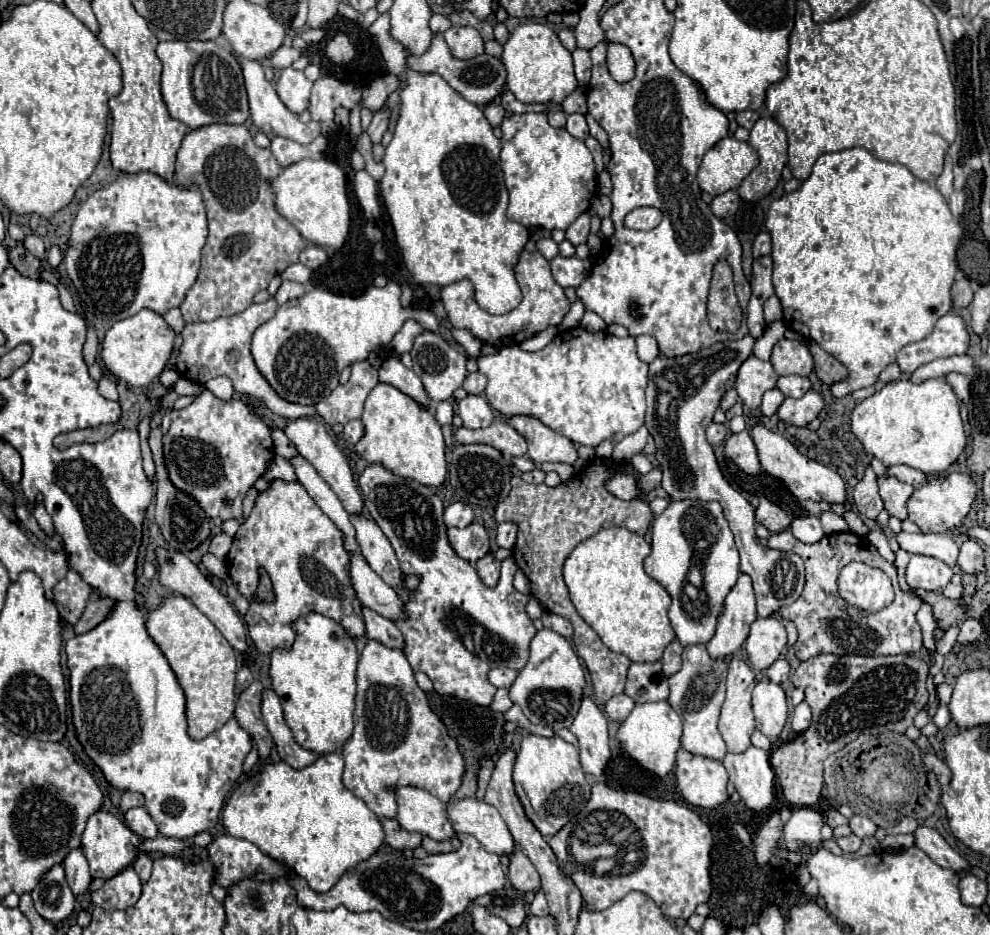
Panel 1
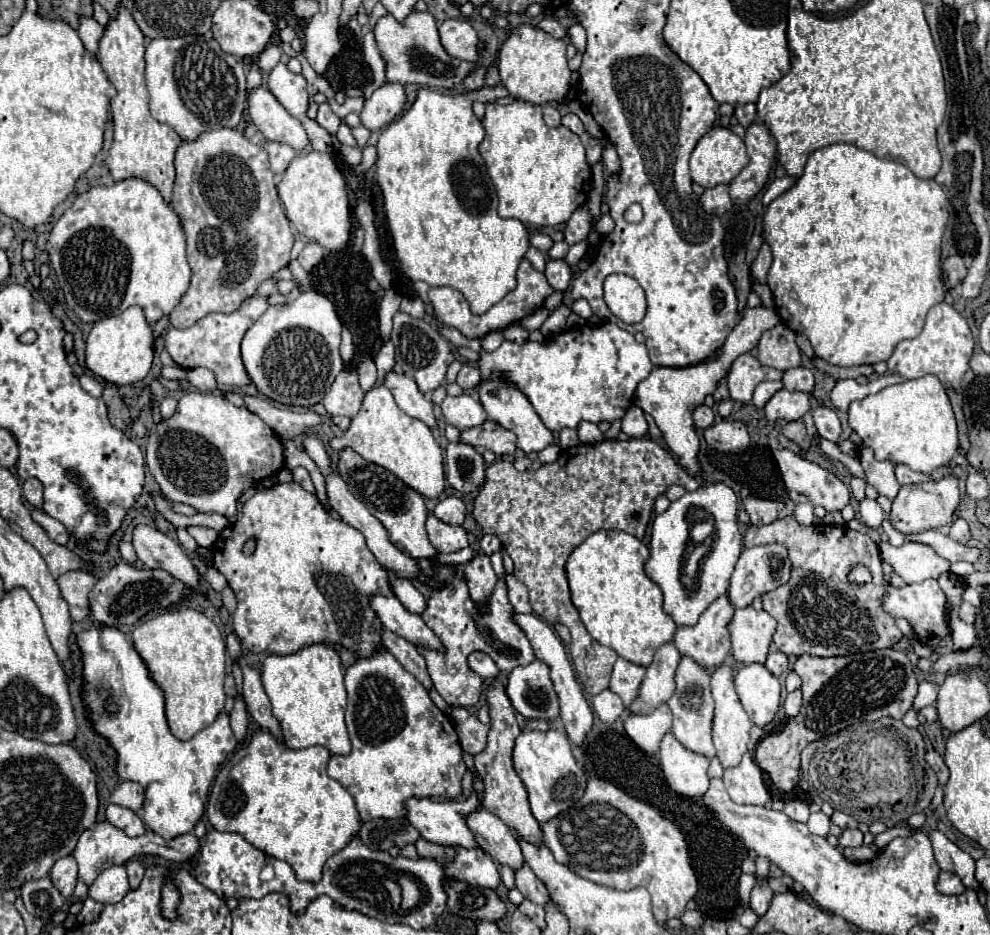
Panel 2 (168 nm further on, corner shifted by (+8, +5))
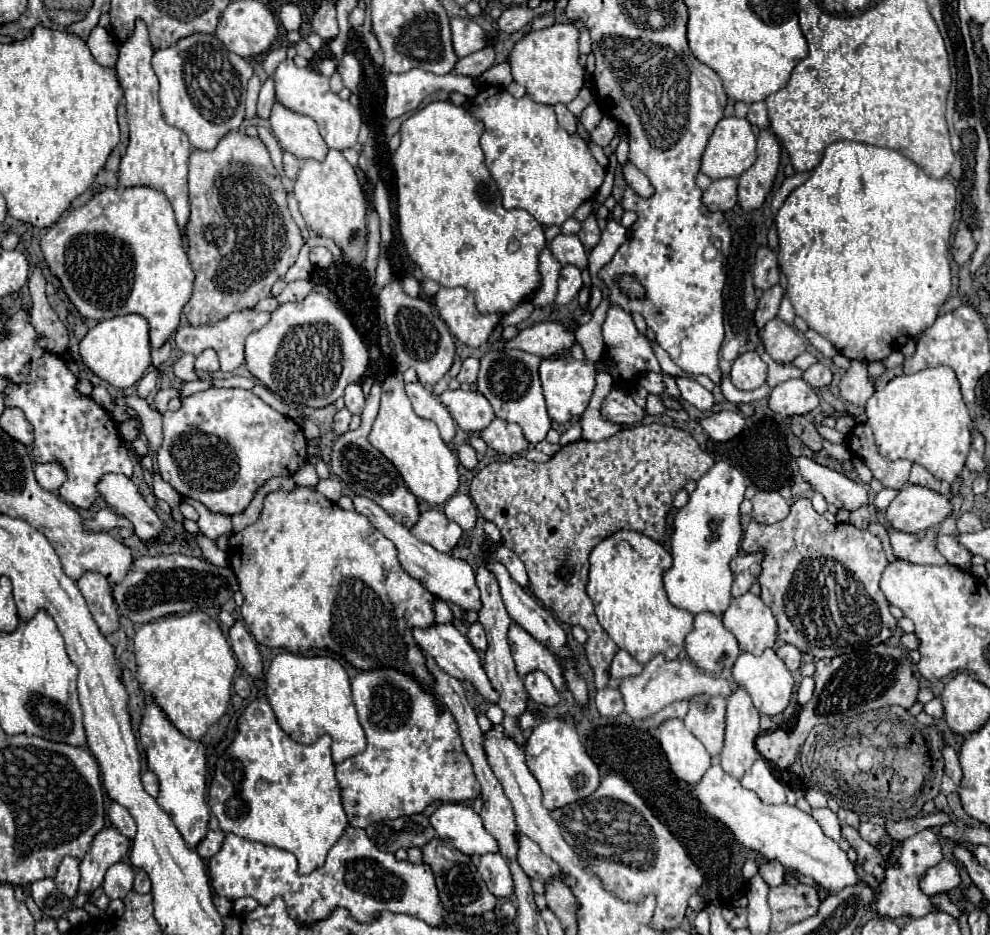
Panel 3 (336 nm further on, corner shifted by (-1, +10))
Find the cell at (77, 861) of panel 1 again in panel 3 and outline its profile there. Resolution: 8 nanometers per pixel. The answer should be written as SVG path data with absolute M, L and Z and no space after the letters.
M66 856L54 876L56 888L66 894L68 898L74 898L78 892L78 882L80 882L80 870L78 870L78 860L72 856Z

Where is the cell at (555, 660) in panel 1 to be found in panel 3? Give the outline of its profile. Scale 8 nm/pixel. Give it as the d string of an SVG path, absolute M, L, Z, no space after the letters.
M530 672L524 680L528 696L542 706L554 706L558 704L558 690L552 686L550 678L544 672Z

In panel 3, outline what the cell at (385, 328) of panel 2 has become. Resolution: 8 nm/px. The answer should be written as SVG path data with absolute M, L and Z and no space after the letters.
M406 276L406 278L400 280L400 286L404 288L404 292L406 292L408 296L412 296L412 298L418 298L418 296L420 296L420 282L418 282L416 278Z

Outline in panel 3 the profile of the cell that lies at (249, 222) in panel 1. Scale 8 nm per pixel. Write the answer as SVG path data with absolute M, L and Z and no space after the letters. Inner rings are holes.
M234 130L218 142L216 150L194 150L190 154L188 186L190 222L186 238L196 280L184 314L192 326L204 326L216 324L232 312L248 310L262 298L272 296L272 284L284 278L296 262L304 238L288 212L284 186L260 138L242 136ZM200 172L210 172L214 182L204 184L198 178ZM198 192L208 192L208 206L198 206ZM206 208L216 212L216 222L206 222Z

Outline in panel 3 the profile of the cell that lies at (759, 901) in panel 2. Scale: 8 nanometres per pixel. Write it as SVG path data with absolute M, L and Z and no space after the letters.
M766 862L760 866L762 878L768 882L768 886L780 886L784 884L784 866L780 862Z

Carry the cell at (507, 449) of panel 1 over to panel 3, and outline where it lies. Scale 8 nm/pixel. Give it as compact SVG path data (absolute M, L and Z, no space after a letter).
M494 418L490 426L480 432L480 436L492 450L506 456L520 454L530 446L522 434L522 428L518 424L504 422L502 418Z

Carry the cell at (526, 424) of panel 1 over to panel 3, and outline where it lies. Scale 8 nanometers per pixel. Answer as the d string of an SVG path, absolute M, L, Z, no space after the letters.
M490 350L480 358L480 372L476 380L476 388L486 400L492 404L494 412L498 418L506 422L516 422L524 430L524 438L530 444L538 444L540 440L546 438L548 430L552 428L550 416L546 412L544 396L542 396L542 386L538 378L538 366L540 366L540 356L528 354L524 350Z

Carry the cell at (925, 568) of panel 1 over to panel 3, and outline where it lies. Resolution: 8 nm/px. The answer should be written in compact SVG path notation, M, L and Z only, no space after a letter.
M938 534L938 550L940 554L956 566L970 566L972 562L972 554L960 546L960 542L956 542L956 536L946 536L946 534Z

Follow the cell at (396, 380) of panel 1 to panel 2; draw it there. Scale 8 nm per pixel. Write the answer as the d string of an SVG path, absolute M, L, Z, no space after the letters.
M389 371L385 375L383 385L393 393L397 405L411 417L421 419L423 423L427 423L429 427L435 425L435 415L433 415L433 405L423 397L423 393L419 391L415 379L411 379L405 373L395 373Z

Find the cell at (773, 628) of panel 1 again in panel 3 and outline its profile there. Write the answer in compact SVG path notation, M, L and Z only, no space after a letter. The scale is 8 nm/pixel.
M752 592L732 598L722 622L736 636L742 652L760 656L766 648L774 646L776 618L772 616L772 610Z

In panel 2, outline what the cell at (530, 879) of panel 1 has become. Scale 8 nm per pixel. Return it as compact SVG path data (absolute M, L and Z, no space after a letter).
M527 865L515 871L515 887L523 893L525 899L531 899L533 903L545 905L549 901L549 891L543 887L543 883L537 879L537 875Z

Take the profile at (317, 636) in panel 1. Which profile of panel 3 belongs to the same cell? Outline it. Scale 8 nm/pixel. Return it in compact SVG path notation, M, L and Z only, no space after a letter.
M280 652L266 672L266 696L278 718L280 728L298 744L314 744L320 736L332 736L332 760L336 764L360 754L366 736L358 722L350 694L350 678L342 664L330 656L304 658Z

